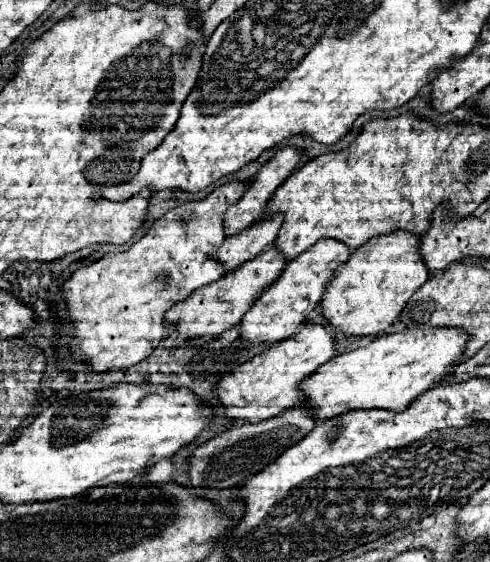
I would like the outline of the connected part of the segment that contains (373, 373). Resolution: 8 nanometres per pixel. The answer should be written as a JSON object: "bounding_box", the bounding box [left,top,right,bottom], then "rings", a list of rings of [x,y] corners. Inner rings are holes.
{"bounding_box":[303,327,471,419],"rings":[[[409,327],[399,333],[375,337],[367,347],[353,349],[339,357],[321,365],[305,383],[303,391],[307,393],[309,405],[315,409],[317,419],[331,419],[349,409],[389,409],[389,411],[403,411],[411,401],[415,401],[421,393],[429,391],[431,387],[445,383],[455,375],[455,367],[459,357],[463,357],[471,335],[461,327]]]}

